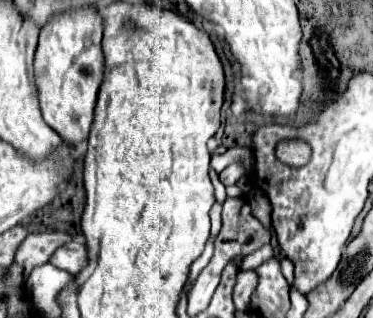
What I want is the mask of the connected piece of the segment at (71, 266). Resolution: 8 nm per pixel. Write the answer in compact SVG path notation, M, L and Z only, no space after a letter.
M78 239L62 245L50 257L52 265L58 265L58 269L64 269L64 271L68 271L72 275L76 275L86 265L86 261L88 261L86 245L82 241L78 241Z

